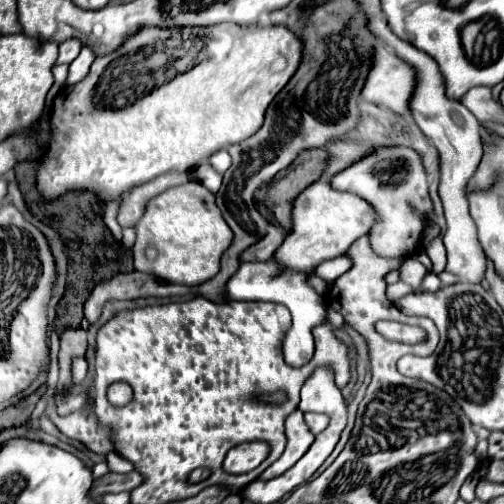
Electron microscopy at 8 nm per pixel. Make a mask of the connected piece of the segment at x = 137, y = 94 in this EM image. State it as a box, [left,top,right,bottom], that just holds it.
[35,22,303,204]

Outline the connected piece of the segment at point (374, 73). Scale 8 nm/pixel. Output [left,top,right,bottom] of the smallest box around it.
[361,46,415,114]

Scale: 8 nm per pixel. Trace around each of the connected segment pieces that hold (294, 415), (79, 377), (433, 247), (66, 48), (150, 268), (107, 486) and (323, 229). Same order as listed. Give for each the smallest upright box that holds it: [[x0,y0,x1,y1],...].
[[259,410,313,480],[73,358,87,384],[425,236,445,274],[57,40,81,64],[133,182,233,286],[93,472,143,500],[273,180,375,274]]

